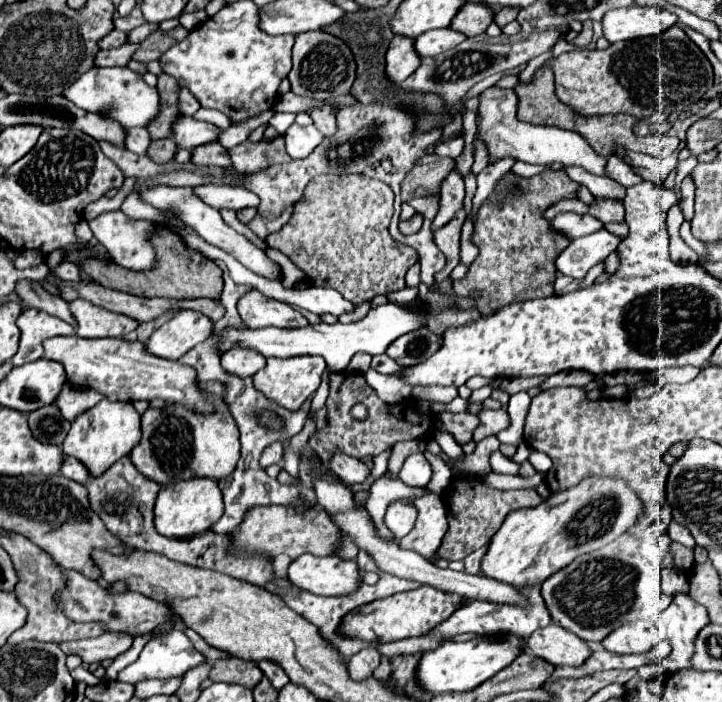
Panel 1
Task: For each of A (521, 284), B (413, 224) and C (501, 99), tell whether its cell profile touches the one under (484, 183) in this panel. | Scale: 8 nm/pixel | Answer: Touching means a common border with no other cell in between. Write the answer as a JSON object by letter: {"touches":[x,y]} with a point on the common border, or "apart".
{"A":{"touches":[480,207]},"B":"apart","C":{"touches":[503,158]}}

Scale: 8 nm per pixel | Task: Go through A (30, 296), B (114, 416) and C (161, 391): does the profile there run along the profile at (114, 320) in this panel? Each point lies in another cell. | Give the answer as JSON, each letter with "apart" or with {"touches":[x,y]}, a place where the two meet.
{"A":{"touches":[72,315]},"B":"apart","C":{"touches":[97,337]}}

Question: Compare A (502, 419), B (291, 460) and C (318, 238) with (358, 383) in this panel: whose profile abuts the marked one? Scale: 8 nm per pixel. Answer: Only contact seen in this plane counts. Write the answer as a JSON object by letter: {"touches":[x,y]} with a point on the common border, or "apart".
{"A":{"touches":[477,427]},"B":{"touches":[308,439]},"C":"apart"}

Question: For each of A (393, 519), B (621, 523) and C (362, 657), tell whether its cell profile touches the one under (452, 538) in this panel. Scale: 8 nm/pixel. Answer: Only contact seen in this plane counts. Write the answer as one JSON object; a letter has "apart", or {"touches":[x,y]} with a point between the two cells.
{"A":"apart","B":{"touches":[509,513]},"C":"apart"}

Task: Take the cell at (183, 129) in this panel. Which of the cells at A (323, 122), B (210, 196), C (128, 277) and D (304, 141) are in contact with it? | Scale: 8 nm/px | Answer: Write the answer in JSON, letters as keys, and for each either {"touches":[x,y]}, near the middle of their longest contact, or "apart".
{"A":"apart","B":"apart","C":"apart","D":"apart"}

